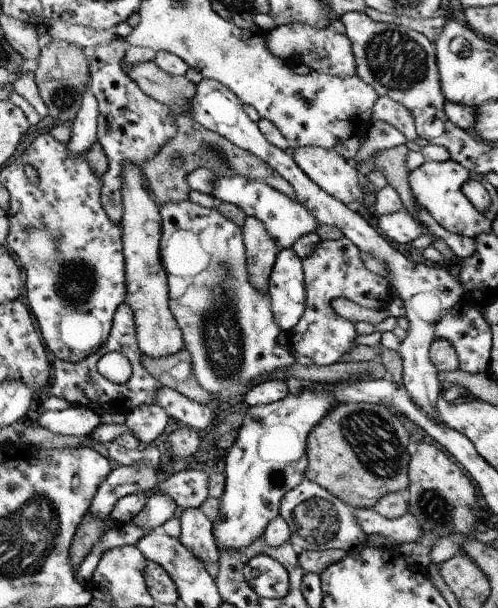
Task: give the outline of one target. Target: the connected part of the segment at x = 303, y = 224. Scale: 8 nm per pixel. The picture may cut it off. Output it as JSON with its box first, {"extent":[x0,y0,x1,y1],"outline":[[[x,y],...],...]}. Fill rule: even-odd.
{"extent":[213,174,320,251],"outline":[[[235,174],[233,178],[215,175],[213,196],[221,202],[235,204],[237,208],[245,211],[247,217],[261,220],[265,224],[267,234],[275,240],[278,251],[292,248],[299,238],[315,232],[320,224],[308,209],[299,204],[299,201],[291,200],[291,197],[281,194],[281,192],[267,186],[267,184],[239,176],[239,174]]]}

